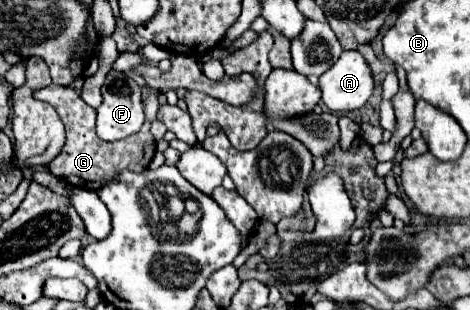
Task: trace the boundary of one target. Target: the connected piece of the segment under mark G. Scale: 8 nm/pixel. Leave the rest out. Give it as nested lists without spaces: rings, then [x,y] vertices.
[[[50,84],[42,90],[34,92],[36,100],[48,102],[56,108],[56,112],[62,116],[62,122],[66,126],[66,144],[64,150],[52,160],[50,164],[50,172],[56,178],[66,178],[68,184],[74,184],[78,188],[84,190],[98,190],[102,188],[102,184],[106,184],[106,180],[110,180],[110,176],[114,172],[120,172],[122,168],[128,168],[132,172],[144,172],[156,152],[156,140],[150,132],[150,124],[156,120],[160,104],[158,104],[158,94],[156,90],[150,90],[150,86],[146,86],[146,122],[142,126],[142,130],[126,140],[120,142],[104,142],[96,136],[96,110],[92,106],[88,106],[80,94],[76,94],[74,88],[70,86],[58,86],[58,84]]]

